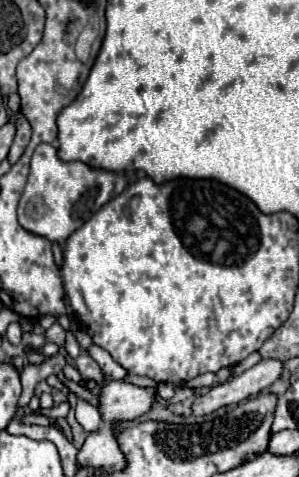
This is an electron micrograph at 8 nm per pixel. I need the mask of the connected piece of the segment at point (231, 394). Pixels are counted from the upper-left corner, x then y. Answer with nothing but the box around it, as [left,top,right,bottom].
[192,360,282,416]

